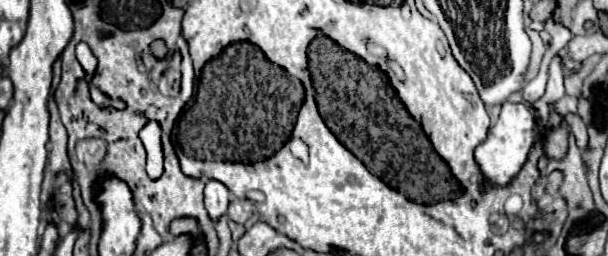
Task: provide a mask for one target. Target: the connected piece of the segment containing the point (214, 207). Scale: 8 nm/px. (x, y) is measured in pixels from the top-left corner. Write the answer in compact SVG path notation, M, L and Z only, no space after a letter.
M210 179L206 183L206 189L204 189L204 203L206 203L206 209L208 209L210 217L214 221L218 221L218 217L222 217L226 213L228 203L230 203L230 191L228 191L228 187L222 185L216 179Z

